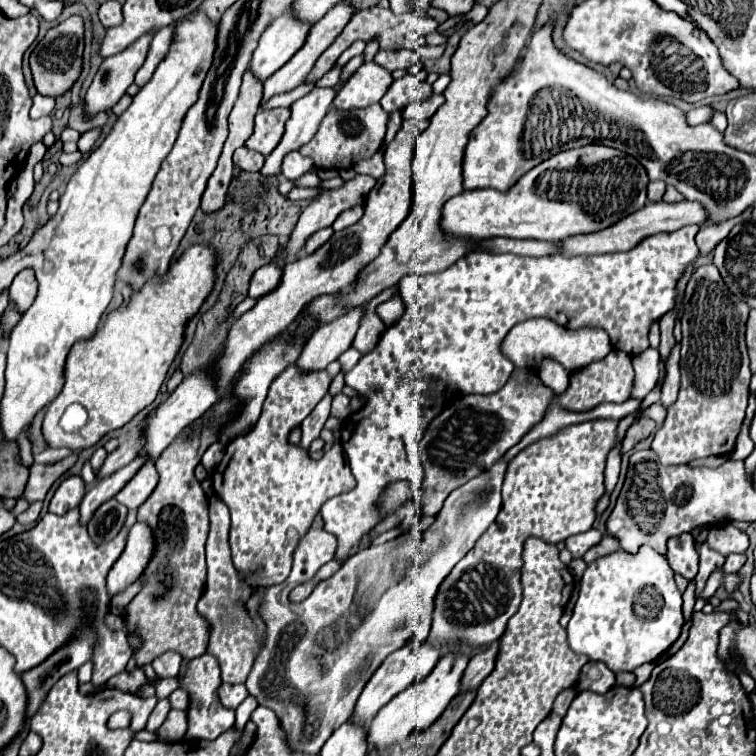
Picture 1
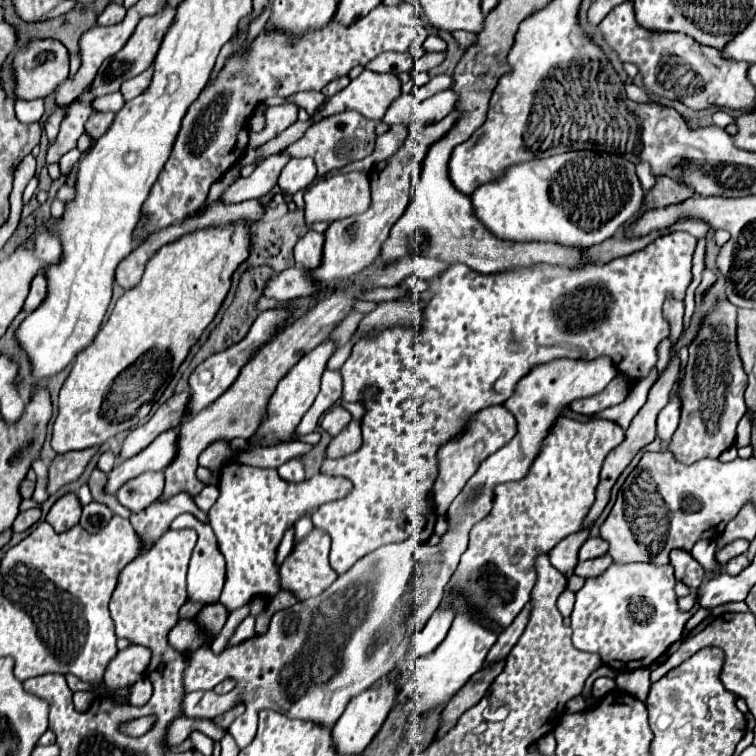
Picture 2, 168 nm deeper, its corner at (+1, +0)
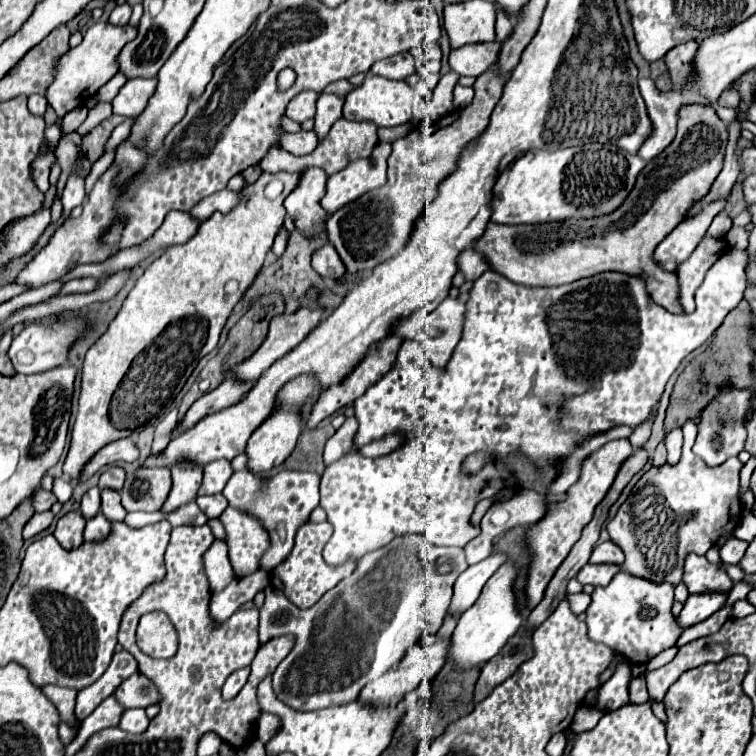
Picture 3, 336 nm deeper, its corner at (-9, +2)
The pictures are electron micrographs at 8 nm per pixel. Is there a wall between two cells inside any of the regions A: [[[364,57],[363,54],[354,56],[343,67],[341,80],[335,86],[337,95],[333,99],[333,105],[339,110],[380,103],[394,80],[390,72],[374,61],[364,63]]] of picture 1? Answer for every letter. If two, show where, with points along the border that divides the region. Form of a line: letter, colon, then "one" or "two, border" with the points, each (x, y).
A: two, border (364, 63), (350, 76), (337, 90)

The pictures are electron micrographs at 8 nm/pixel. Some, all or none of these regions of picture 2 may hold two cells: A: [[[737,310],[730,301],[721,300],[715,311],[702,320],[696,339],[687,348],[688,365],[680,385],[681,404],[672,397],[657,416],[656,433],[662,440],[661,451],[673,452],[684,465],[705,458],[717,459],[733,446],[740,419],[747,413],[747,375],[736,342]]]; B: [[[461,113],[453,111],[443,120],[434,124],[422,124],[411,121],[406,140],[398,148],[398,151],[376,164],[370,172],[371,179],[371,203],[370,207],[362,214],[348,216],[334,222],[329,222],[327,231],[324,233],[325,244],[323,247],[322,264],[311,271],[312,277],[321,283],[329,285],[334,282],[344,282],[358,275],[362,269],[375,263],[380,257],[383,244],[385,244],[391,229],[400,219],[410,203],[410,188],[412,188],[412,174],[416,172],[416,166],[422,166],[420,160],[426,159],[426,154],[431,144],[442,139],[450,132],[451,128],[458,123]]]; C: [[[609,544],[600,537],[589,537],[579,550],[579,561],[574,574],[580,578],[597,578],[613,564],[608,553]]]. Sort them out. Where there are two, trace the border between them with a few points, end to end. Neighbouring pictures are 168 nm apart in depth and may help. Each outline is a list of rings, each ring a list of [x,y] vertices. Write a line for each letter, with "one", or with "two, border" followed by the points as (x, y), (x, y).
A: two, border (681, 404), (678, 424), (671, 435), (667, 450)
B: one
C: two, border (606, 553), (592, 558), (579, 561)

